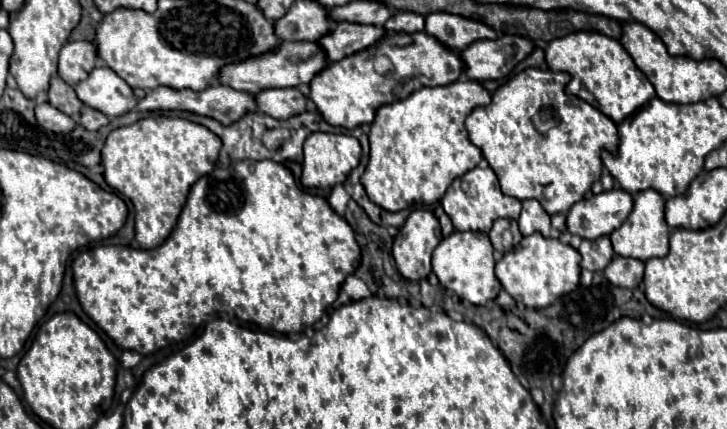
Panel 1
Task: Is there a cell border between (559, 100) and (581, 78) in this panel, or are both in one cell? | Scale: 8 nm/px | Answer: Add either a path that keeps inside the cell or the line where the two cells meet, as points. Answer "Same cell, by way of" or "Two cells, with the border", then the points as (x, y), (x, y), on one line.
Two cells, with the border (546, 67), (552, 72), (565, 72), (569, 74), (570, 79), (565, 87), (565, 91), (595, 106), (617, 125)

